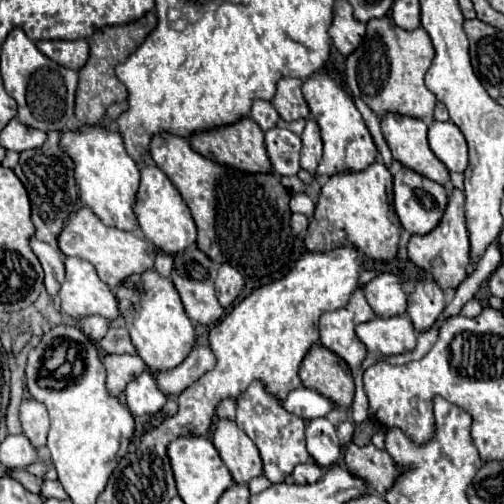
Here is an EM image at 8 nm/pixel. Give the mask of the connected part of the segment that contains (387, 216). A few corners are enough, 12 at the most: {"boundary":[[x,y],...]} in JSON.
{"boundary":[[380,161],[332,175],[306,231],[310,251],[396,259],[402,227]]}

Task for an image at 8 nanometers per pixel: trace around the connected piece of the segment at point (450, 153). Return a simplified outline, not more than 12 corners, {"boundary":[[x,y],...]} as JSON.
{"boundary":[[454,123],[428,127],[432,153],[462,173],[468,167],[466,139]]}

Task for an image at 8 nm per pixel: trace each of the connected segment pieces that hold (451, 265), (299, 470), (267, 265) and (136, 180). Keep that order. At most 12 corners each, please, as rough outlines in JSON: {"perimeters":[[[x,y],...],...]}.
{"perimeters":[[[450,193],[440,225],[412,235],[408,257],[442,291],[470,267],[464,193]],[[316,463],[296,465],[292,477],[296,483],[314,483],[322,477]],[[170,133],[150,155],[246,293],[294,267],[290,193]],[[118,131],[62,135],[80,199],[106,223],[138,231],[140,169]]]}

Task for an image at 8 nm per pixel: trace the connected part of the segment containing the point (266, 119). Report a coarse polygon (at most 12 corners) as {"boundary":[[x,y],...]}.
{"boundary":[[256,99],[250,117],[262,131],[280,121],[270,101]]}

